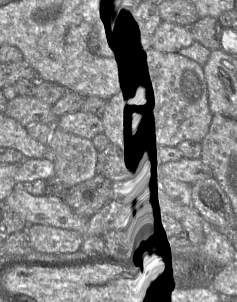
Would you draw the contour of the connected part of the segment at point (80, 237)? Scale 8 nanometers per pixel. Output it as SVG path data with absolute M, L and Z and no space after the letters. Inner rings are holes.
M28 225L25 229L34 251L46 254L67 254L81 250L85 235L48 225Z

